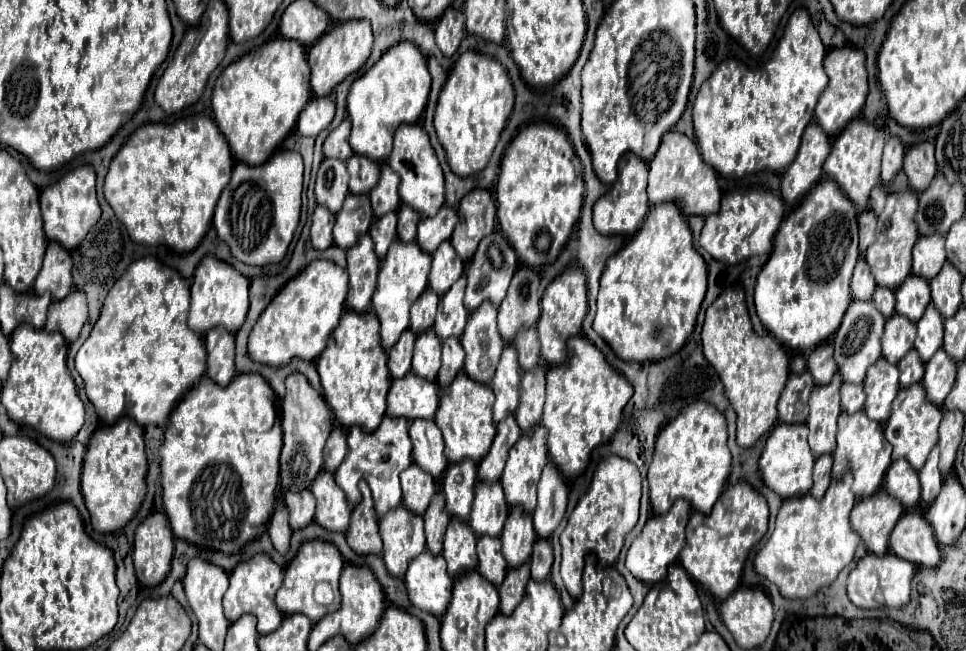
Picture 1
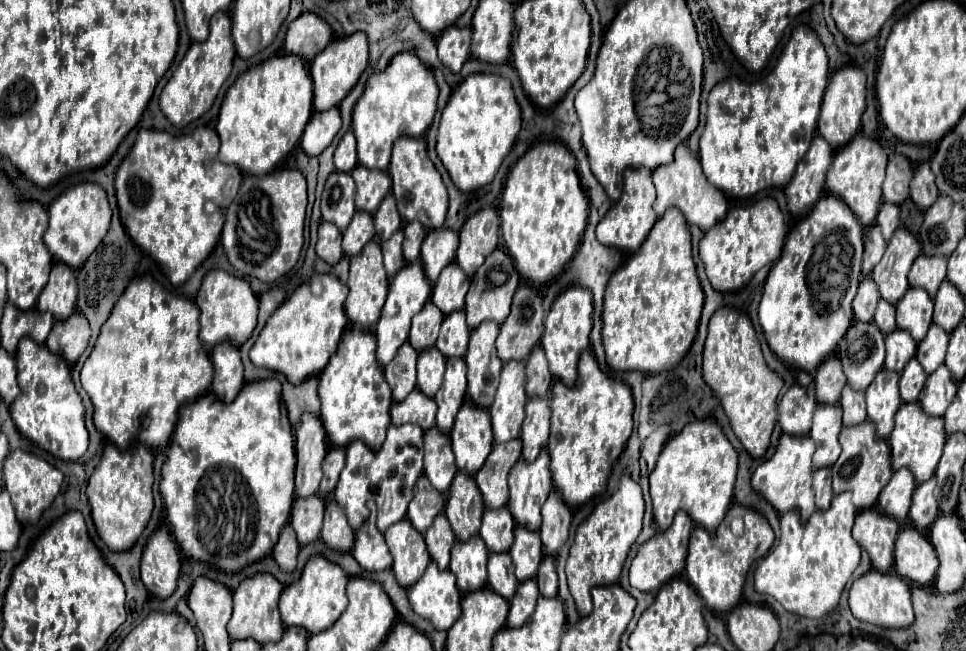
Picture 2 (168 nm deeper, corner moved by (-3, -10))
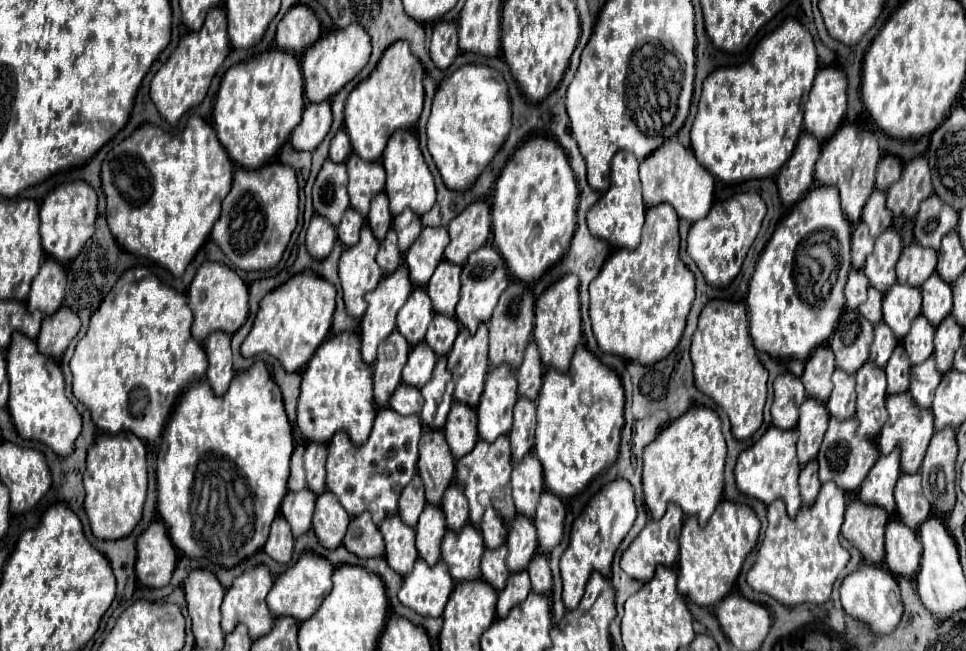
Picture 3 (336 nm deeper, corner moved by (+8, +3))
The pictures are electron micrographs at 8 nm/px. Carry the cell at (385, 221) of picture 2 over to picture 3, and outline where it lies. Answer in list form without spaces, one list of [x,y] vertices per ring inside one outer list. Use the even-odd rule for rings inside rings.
[[[384,192],[372,200],[370,214],[368,214],[368,226],[372,228],[372,232],[376,234],[378,240],[384,240],[386,232],[392,226],[392,214],[388,210],[388,198]]]

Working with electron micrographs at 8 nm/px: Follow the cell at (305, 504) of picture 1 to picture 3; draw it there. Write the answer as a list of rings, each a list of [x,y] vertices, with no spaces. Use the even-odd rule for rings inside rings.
[[[310,490],[288,492],[286,498],[282,500],[282,516],[290,522],[292,534],[296,538],[310,530],[312,514],[314,514],[314,502],[316,502],[316,496]]]

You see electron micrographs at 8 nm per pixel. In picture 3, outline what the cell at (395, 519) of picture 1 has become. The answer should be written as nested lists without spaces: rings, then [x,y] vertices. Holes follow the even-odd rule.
[[[394,514],[380,524],[380,532],[386,542],[386,560],[390,568],[402,576],[410,574],[414,562],[418,560],[414,530],[406,526],[398,514]]]

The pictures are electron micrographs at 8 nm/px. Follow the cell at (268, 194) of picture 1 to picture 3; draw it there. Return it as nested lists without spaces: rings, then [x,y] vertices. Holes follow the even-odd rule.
[[[268,164],[260,170],[236,170],[232,190],[222,202],[222,214],[212,228],[212,240],[228,260],[242,270],[274,268],[290,242],[298,220],[296,170],[284,164]]]

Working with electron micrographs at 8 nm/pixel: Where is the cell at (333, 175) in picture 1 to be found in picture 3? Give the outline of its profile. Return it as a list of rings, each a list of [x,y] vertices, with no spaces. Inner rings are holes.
[[[326,160],[316,178],[312,198],[314,198],[316,212],[320,216],[326,216],[334,226],[340,224],[342,214],[350,206],[346,184],[348,184],[346,166]]]

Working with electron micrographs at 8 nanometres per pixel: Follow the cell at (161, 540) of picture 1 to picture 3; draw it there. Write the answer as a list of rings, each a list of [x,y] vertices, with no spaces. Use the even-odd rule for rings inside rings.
[[[154,520],[136,544],[136,576],[148,588],[162,588],[170,582],[176,568],[176,548],[168,538],[168,530],[162,522]]]

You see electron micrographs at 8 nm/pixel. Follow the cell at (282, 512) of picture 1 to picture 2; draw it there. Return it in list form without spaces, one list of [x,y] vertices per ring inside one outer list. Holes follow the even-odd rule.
[[[287,523],[279,535],[279,541],[273,549],[273,557],[275,561],[279,563],[281,571],[285,573],[291,573],[297,565],[297,553],[299,553],[299,543],[297,543],[297,537],[295,537],[295,531],[293,527]]]

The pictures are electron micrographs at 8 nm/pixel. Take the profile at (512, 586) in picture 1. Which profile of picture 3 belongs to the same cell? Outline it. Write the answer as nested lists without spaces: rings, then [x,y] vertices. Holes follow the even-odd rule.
[[[516,572],[510,574],[506,588],[498,594],[498,618],[506,618],[508,612],[512,610],[512,606],[524,602],[524,598],[530,592],[530,578],[528,572]]]

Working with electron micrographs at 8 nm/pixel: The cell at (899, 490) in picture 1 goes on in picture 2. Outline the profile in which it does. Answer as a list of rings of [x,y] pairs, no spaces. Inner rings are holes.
[[[899,469],[893,473],[891,483],[887,483],[887,487],[881,491],[877,503],[885,515],[891,515],[893,519],[905,521],[909,517],[911,495],[913,495],[915,487],[917,487],[917,483],[915,483],[911,471]]]

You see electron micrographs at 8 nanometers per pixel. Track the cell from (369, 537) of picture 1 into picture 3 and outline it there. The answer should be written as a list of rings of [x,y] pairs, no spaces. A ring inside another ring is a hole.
[[[370,512],[352,518],[344,538],[344,546],[360,558],[384,556],[384,540],[378,526],[370,518]]]

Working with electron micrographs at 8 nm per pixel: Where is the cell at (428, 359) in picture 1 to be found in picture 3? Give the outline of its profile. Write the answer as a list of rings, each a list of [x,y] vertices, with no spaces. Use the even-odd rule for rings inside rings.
[[[416,344],[410,354],[408,354],[408,362],[402,370],[402,382],[408,384],[408,386],[416,386],[416,388],[422,388],[430,376],[432,376],[432,370],[436,366],[436,354],[424,344]]]

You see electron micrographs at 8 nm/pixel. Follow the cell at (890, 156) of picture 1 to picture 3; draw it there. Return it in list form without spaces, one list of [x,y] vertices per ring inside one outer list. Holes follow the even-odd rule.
[[[884,156],[878,164],[878,174],[876,174],[876,190],[888,190],[892,182],[900,178],[902,172],[902,162],[896,156]]]

